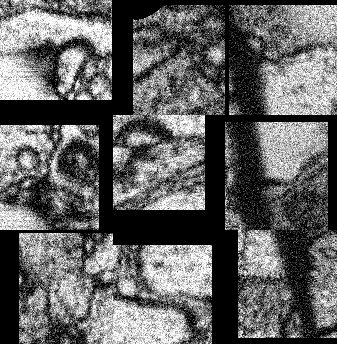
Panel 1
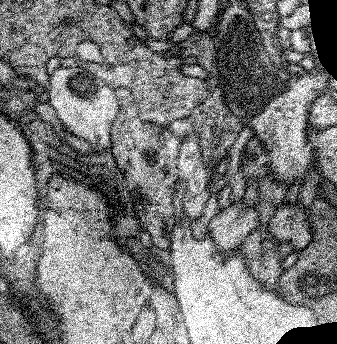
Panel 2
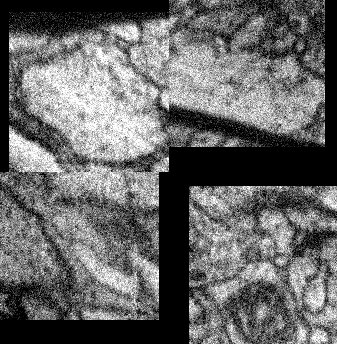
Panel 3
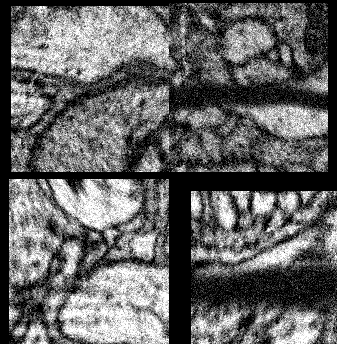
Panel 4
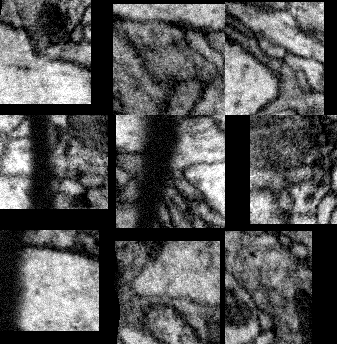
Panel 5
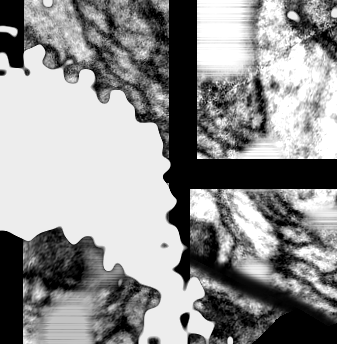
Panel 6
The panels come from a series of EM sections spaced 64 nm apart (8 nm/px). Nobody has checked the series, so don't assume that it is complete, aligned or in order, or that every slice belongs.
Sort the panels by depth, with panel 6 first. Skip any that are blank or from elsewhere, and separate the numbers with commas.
6, 5, 2, 4, 1, 3

